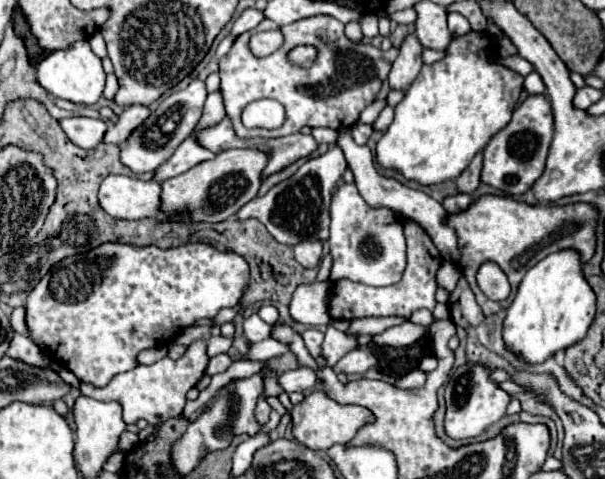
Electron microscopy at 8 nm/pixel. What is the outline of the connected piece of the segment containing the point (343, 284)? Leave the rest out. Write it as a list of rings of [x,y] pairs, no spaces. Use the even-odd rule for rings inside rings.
[[[407,219],[407,221],[403,221],[403,231],[407,237],[407,267],[405,267],[403,279],[399,283],[383,287],[383,289],[373,289],[371,285],[355,283],[351,279],[335,281],[331,287],[329,307],[327,307],[331,319],[351,321],[357,317],[395,317],[395,315],[409,319],[409,315],[417,309],[431,311],[435,307],[435,303],[437,303],[435,301],[435,291],[437,291],[435,275],[443,263],[443,257],[419,223]]]

